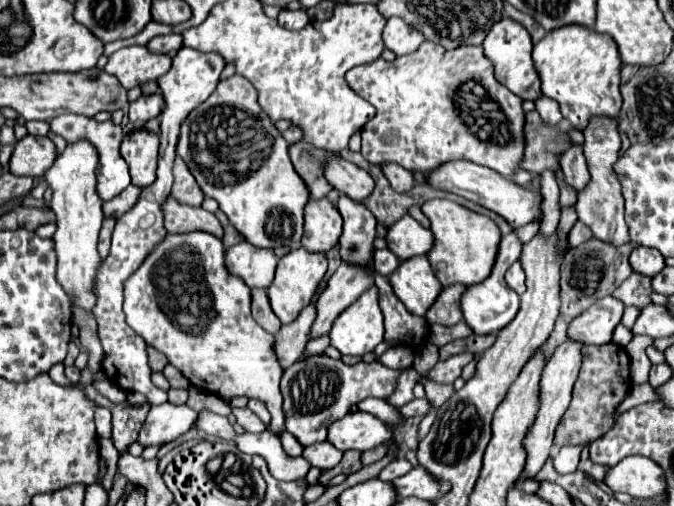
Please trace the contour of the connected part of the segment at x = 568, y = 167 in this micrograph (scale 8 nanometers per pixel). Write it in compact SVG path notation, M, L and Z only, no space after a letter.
M572 146L560 160L562 172L564 172L564 182L574 188L576 192L580 192L588 180L590 180L590 172L586 166L586 158L580 146Z

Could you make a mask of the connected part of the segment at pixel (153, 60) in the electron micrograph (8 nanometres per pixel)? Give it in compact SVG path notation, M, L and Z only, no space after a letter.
M128 46L120 48L108 58L104 70L118 78L118 82L130 90L140 86L142 82L156 80L164 72L168 72L172 60L168 54L154 54L148 52L146 46Z

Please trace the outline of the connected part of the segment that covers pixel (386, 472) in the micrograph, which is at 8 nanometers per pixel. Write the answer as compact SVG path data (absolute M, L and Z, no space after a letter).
M396 458L396 460L392 460L380 474L378 474L378 478L380 480L396 480L396 478L400 478L400 476L404 476L406 472L410 472L412 470L412 464L408 462L408 460L404 460L404 458Z

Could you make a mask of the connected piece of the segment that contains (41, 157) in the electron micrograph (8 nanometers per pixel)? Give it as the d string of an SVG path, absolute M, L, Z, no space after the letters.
M26 136L16 142L14 152L10 156L10 170L16 176L38 176L42 178L44 172L54 164L56 160L56 148L50 138L36 138L36 136Z

